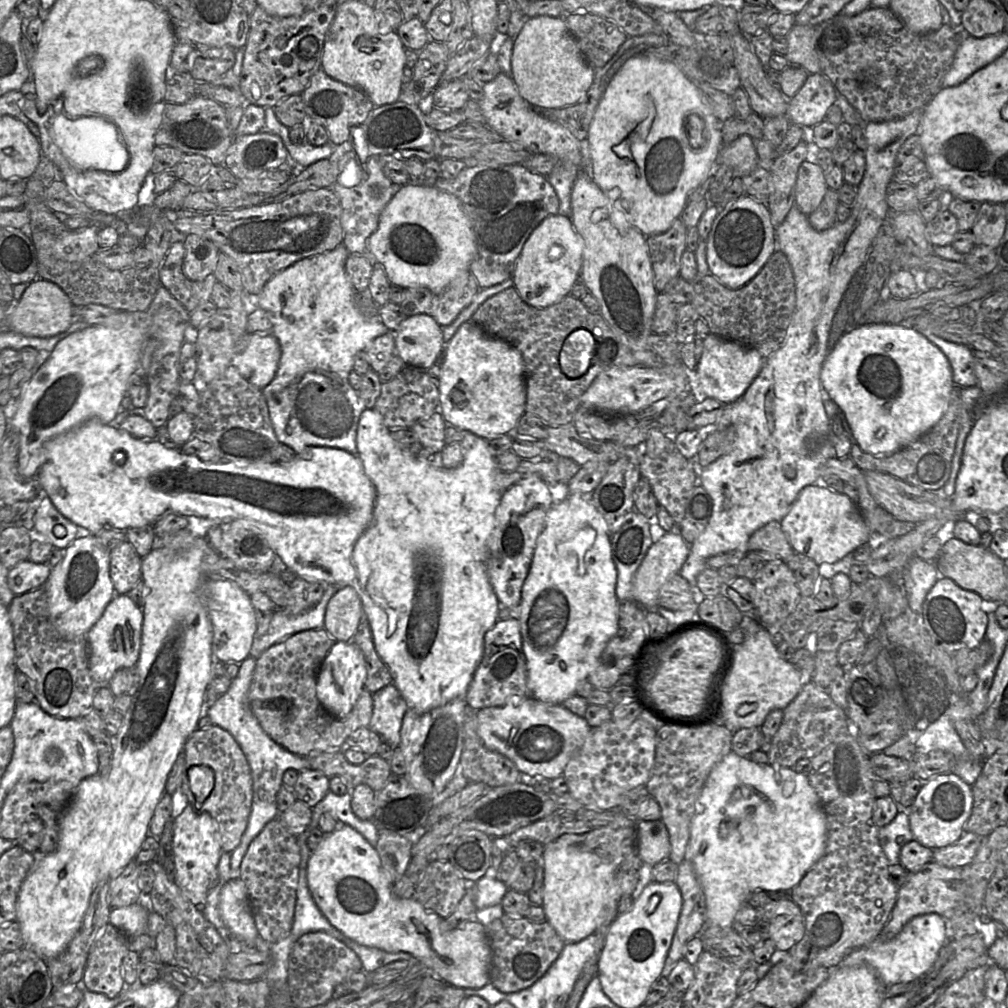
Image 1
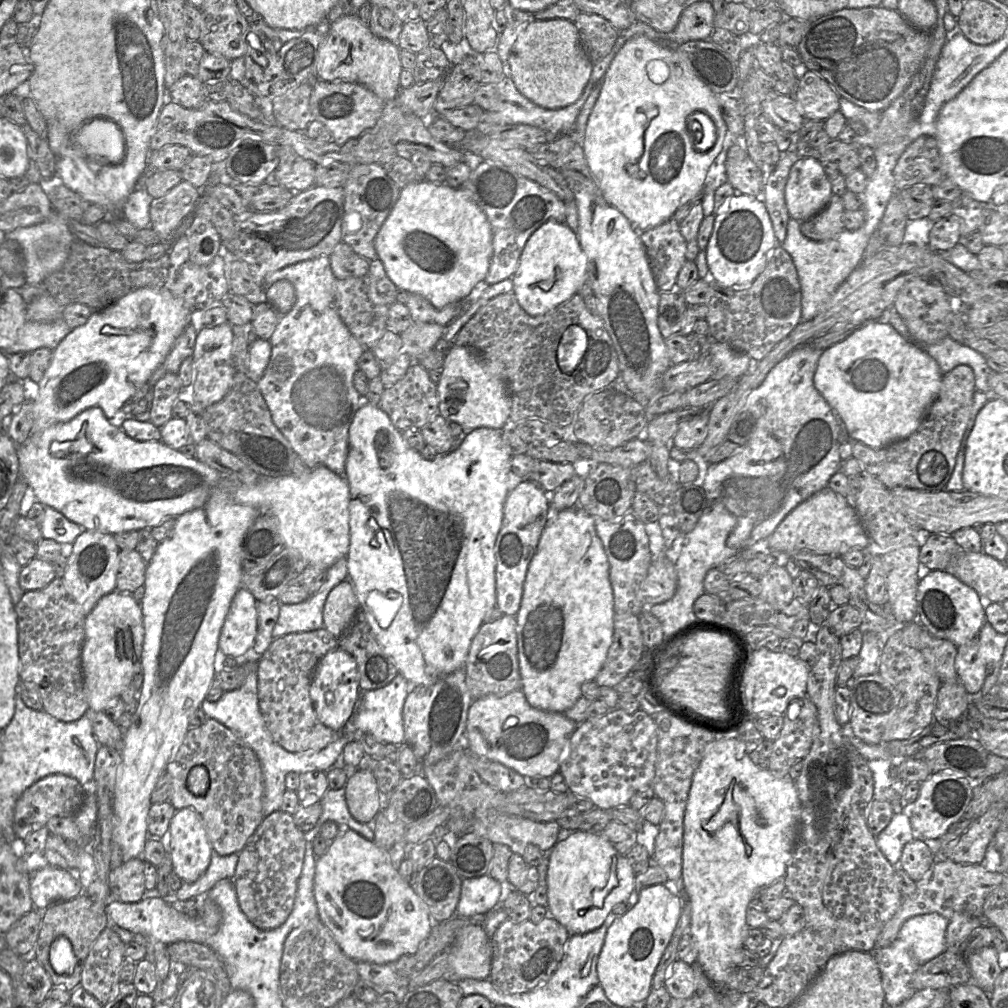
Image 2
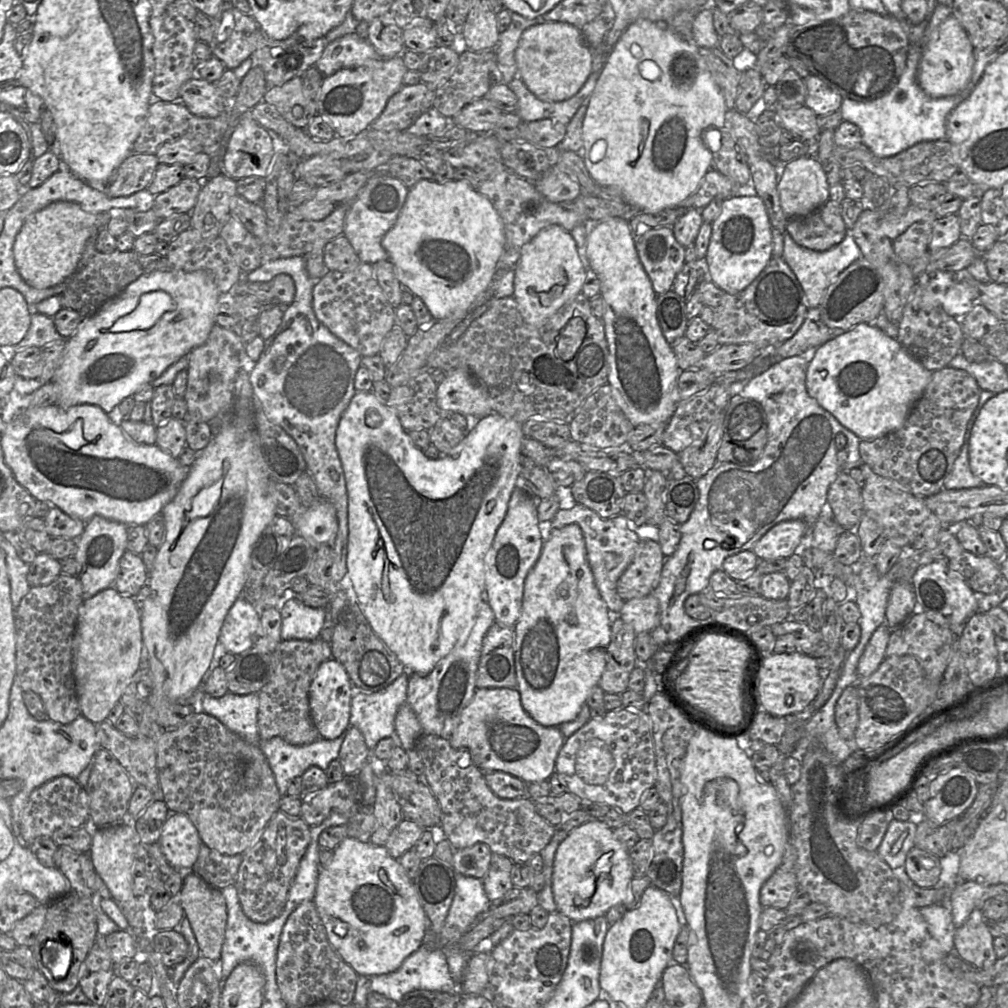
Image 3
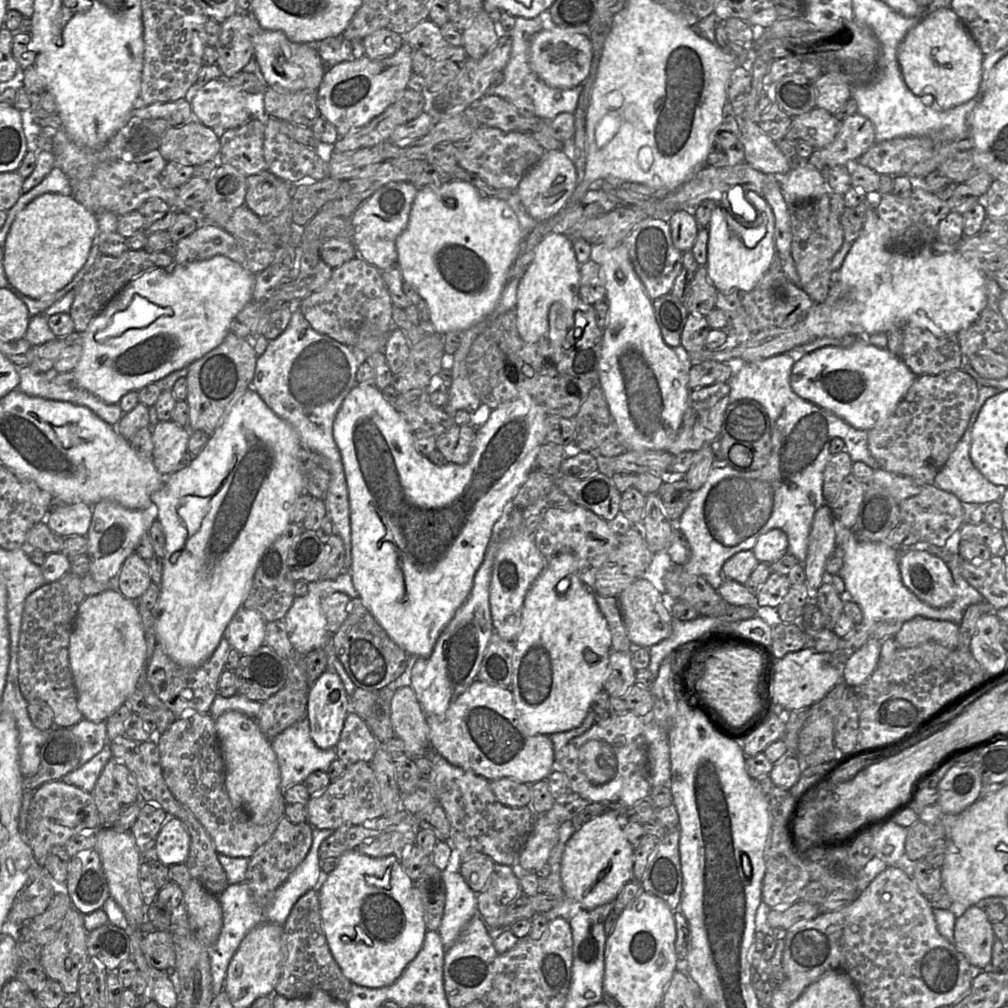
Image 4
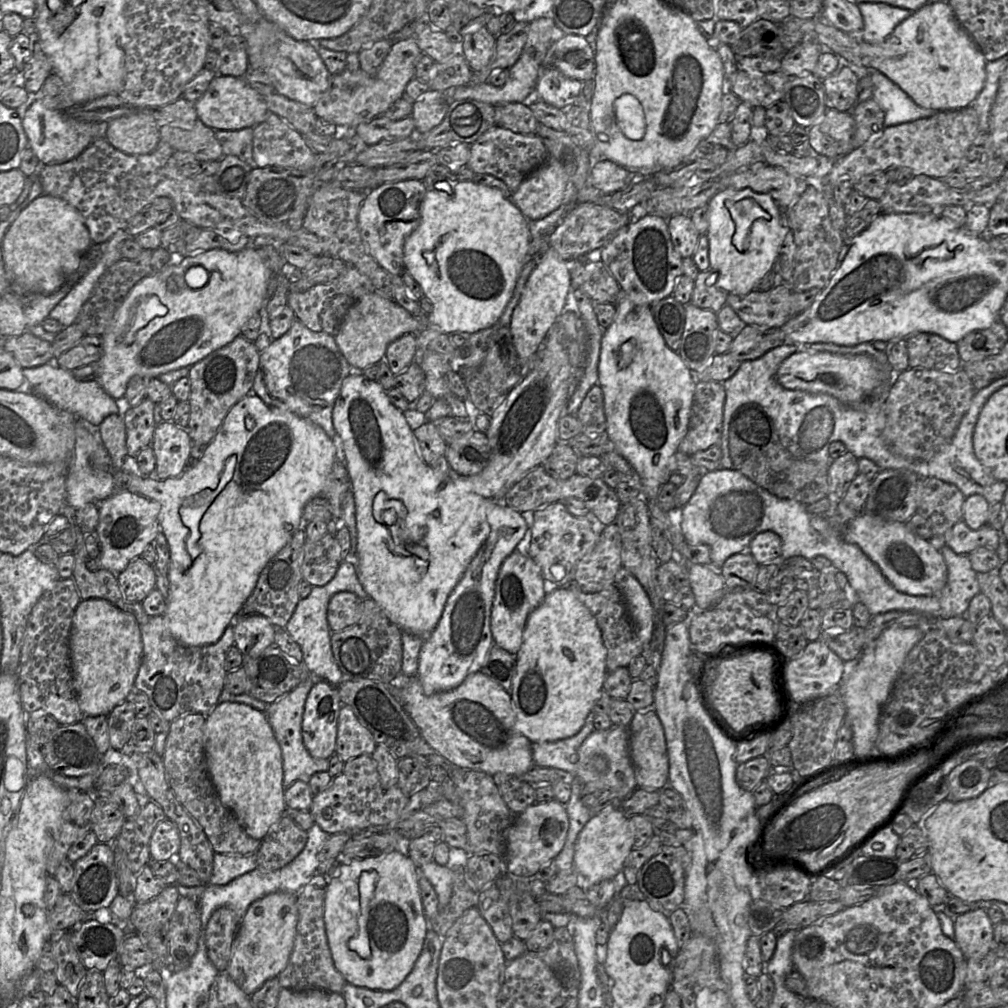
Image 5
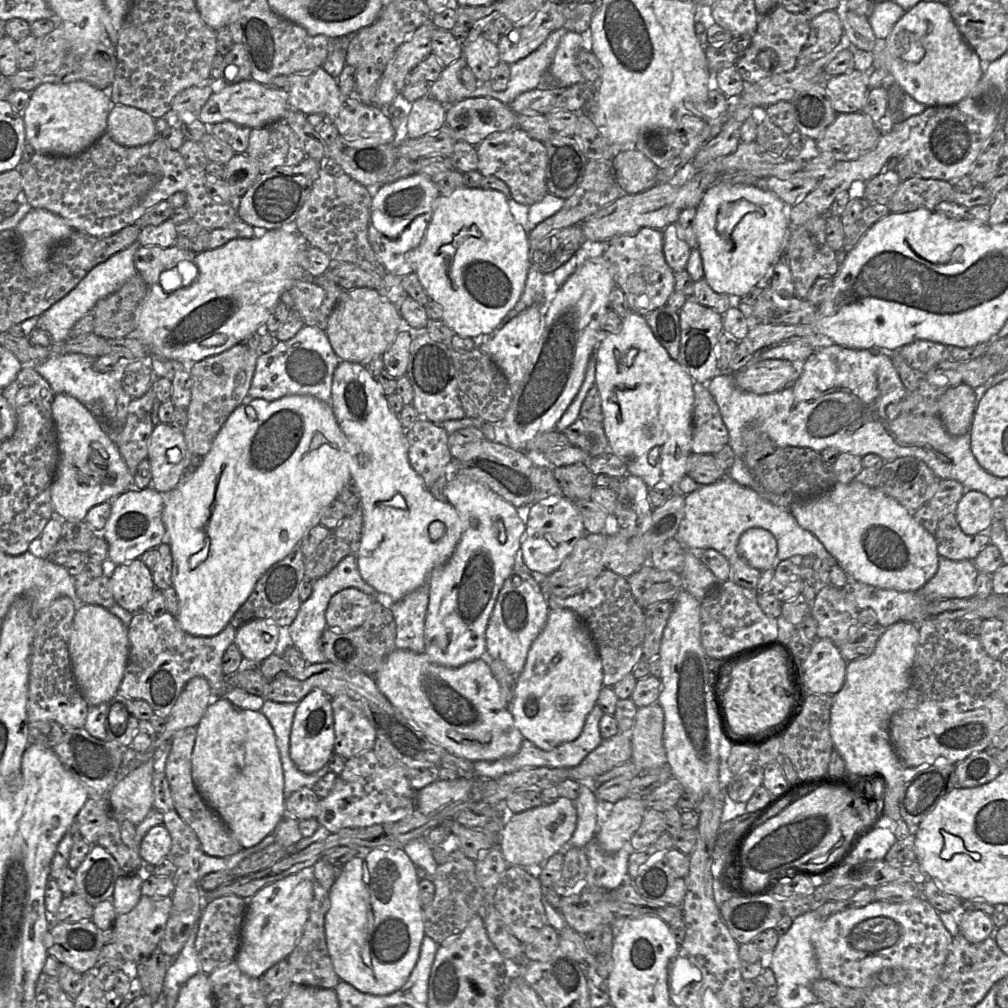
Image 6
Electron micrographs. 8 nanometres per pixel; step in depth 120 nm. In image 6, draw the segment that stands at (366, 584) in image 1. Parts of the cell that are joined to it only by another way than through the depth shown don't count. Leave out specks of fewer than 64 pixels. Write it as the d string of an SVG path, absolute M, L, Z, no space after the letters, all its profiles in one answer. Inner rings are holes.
M603 255L587 260L557 290L545 308L541 334L532 350L526 375L513 396L505 417L494 425L493 441L526 452L527 443L539 434L553 430L574 400L585 377L590 358L601 342L602 319L610 307L609 297L616 283L616 271ZM340 361L336 367L331 389L331 407L337 422L348 440L351 479L359 491L363 512L362 537L353 554L362 579L392 602L429 583L430 574L444 565L454 553L463 532L476 526L477 521L463 522L457 510L448 501L437 500L409 462L409 444L406 429L389 407L387 396L366 366ZM433 521L445 524L446 531L438 541L432 541L428 528Z

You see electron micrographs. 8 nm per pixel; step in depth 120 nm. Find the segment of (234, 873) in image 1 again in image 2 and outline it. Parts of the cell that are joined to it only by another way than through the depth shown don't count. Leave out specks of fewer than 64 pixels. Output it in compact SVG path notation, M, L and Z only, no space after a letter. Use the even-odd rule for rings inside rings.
M254 670L250 672L242 686L236 690L227 691L220 699L211 702L205 699L200 707L208 718L217 720L234 732L256 754L263 773L264 793L262 798L262 812L266 817L280 810L283 794L286 791L285 779L288 773L303 774L311 771L326 772L340 762L344 746L353 740L350 722L341 730L341 736L320 751L306 750L291 753L278 745L266 728L264 718L258 703L258 677Z

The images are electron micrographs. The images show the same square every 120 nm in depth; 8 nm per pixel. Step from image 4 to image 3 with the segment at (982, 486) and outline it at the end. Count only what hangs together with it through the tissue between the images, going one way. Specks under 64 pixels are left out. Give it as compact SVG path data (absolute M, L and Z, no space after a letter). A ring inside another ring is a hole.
M981 390L977 407L972 414L968 424L964 437L964 443L960 449L959 455L956 458L952 471L944 481L943 489L957 490L964 488L975 488L985 485L981 479L976 477L970 470L968 461L968 447L970 441L970 435L973 425L983 407L983 405L992 398L995 393L987 390Z

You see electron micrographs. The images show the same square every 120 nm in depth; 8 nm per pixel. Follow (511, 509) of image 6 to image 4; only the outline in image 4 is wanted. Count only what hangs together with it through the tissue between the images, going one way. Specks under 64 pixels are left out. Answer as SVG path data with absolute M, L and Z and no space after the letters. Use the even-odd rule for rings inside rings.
M508 503L501 518L495 523L484 559L477 570L467 600L441 632L431 655L418 657L411 674L411 687L415 691L425 714L442 715L448 707L477 679L484 653L494 633L490 611L490 582L495 556L500 547L500 533L508 520Z

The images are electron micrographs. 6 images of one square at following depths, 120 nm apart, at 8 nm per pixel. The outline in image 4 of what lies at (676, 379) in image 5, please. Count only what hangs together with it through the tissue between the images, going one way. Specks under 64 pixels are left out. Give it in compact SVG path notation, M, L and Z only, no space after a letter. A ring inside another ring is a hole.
M623 242L612 249L591 245L590 260L600 266L604 275L609 305L599 378L618 433L628 444L628 450L667 451L682 423L691 392L687 365L682 355L664 342L653 301L635 272Z

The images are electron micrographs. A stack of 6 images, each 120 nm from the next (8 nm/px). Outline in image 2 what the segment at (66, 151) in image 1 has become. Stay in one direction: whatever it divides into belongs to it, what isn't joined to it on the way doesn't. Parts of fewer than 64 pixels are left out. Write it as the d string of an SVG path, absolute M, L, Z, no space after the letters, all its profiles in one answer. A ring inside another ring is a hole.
M96 118L83 125L75 135L76 143L93 160L118 164L125 156L125 143L117 125Z

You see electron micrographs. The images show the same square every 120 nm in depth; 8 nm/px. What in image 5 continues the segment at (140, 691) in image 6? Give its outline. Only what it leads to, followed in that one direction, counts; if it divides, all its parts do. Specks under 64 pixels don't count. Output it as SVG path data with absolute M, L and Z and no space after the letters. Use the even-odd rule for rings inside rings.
M163 615L151 616L146 624L140 625L140 629L143 656L134 691L145 693L152 710L167 722L189 713L207 716L218 704L224 689L227 675L225 658L234 645L233 626L229 625L216 643L204 646L188 646L178 641L170 632Z

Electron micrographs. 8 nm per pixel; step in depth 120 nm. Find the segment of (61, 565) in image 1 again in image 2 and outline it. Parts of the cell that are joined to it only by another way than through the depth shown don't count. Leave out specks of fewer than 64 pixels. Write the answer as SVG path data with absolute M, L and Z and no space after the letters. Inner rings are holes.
M84 530L75 539L72 552L67 559L62 581L73 600L81 606L85 616L91 612L101 597L116 590L120 549L113 535L95 530Z

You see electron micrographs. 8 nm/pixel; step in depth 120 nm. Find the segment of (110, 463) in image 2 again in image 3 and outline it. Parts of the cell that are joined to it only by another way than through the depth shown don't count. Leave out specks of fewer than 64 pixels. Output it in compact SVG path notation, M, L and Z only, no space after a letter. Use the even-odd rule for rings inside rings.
M57 404L28 407L6 424L1 446L5 463L13 476L37 501L47 502L85 522L99 515L125 525L146 525L173 500L189 469L157 444L134 442L111 421L108 413L93 404L79 404L70 408Z

